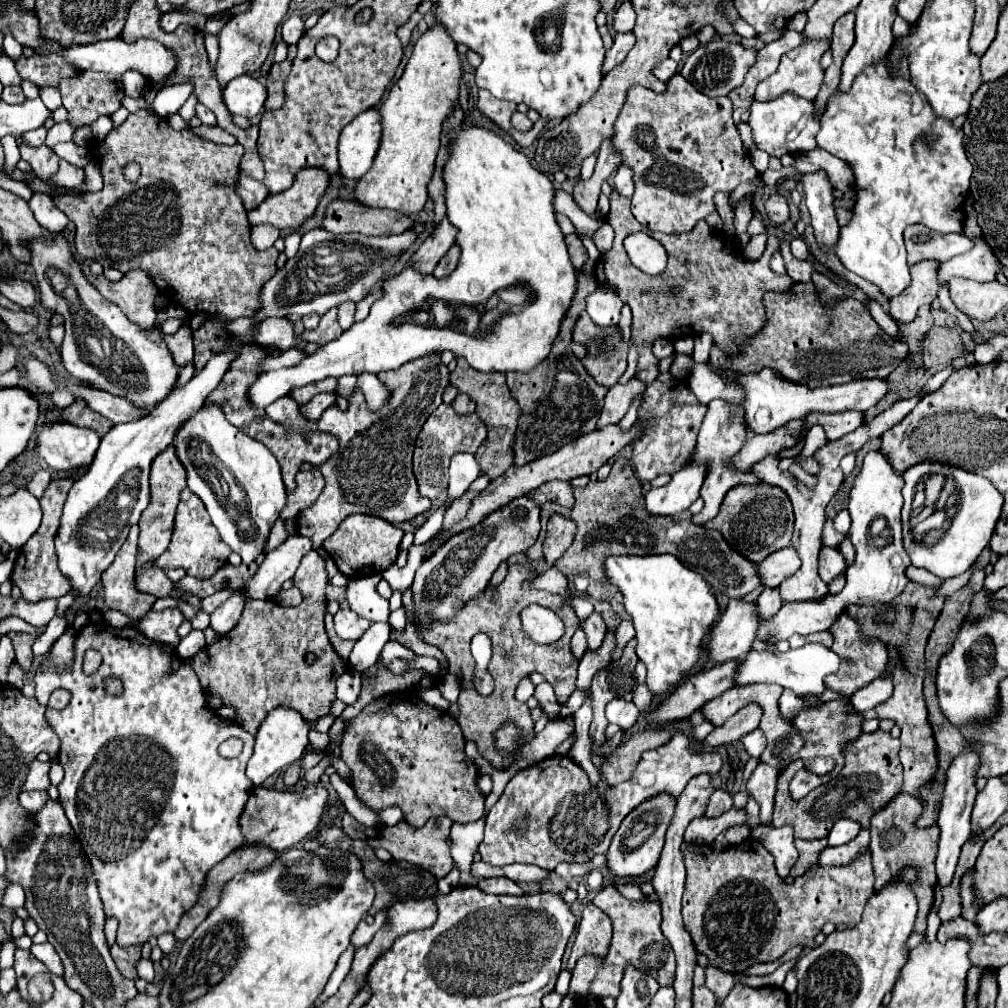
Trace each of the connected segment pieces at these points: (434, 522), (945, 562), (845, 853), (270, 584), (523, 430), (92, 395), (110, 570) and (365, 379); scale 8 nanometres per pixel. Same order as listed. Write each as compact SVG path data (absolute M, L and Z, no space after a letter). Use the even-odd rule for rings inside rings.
M445 505L439 507L435 513L429 515L429 519L427 519L427 521L421 525L421 529L415 533L415 543L423 543L423 541L427 541L429 537L433 537L433 535L441 529L443 513L445 513Z
M926 461L910 467L903 473L903 479L905 479L905 487L903 487L904 503L901 510L903 545L907 549L907 553L911 555L911 563L915 567L925 567L927 571L931 571L937 577L955 577L955 575L965 573L973 565L973 561L989 545L993 529L995 529L997 519L1001 515L1001 507L1003 507L1003 501L1001 501L1003 495L991 485L991 481L987 481L985 477L981 477L977 473L969 473L969 471L963 471L961 475L951 475L952 469L953 467L948 465ZM934 473L941 474L944 478L951 477L955 481L957 489L959 489L959 497L961 497L961 489L963 489L963 501L959 501L959 511L951 519L949 531L933 547L925 547L925 545L913 541L912 528L910 526L912 501L919 481L923 477Z
M863 827L857 839L853 839L851 843L839 847L825 847L825 851L821 851L819 855L819 865L847 865L861 851L865 851L865 847L869 847L869 829Z
M289 537L275 551L265 553L253 579L249 579L243 589L251 599L273 599L287 579L293 579L295 569L305 553L313 549L309 537Z
M579 273L579 283L577 283L573 305L569 307L561 323L561 331L553 343L551 355L529 373L517 373L517 371L507 373L507 385L511 389L511 397L515 397L515 401L521 407L519 427L517 427L517 435L513 441L513 465L515 467L531 463L533 459L539 459L541 455L549 455L565 447L565 443L571 443L573 439L595 431L595 423L601 415L603 397L607 389L599 385L587 373L583 363L571 351L571 343L573 343L571 331L577 323L579 313L585 311L587 295L591 295L595 289L597 289L595 281Z
M73 385L69 389L75 397L85 399L93 411L101 413L103 417L107 417L109 421L117 423L129 423L133 419L143 419L145 415L149 415L149 411L141 411L139 407L133 407L133 403L129 403L129 399L121 399L115 395L109 395L107 391L97 391L97 389L89 389L83 385Z
M132 525L127 541L121 545L115 561L103 571L103 599L109 609L117 609L128 617L140 620L151 609L149 594L135 589L139 526Z
M361 373L357 379L357 385L363 391L367 407L371 411L377 411L389 403L389 389L385 389L385 383L381 383L375 373Z

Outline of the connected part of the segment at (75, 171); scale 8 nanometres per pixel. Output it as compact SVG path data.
M61 159L61 167L59 173L53 177L53 183L61 183L63 187L81 187L85 183L85 171Z

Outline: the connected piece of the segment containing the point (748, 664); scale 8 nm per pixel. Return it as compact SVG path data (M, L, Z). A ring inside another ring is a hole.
M807 643L799 649L789 649L787 653L767 653L759 645L753 645L753 649L743 659L741 667L737 669L737 685L749 685L749 683L777 683L785 689L791 689L797 697L807 695L823 695L827 691L825 677L829 673L837 673L839 665L843 665L847 659L831 651L829 647L821 643Z

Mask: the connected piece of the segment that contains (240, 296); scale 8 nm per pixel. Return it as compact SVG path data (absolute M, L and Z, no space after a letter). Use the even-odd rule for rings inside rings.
M141 111L139 115L131 115L127 117L127 121L117 127L117 129L111 129L107 139L105 141L93 141L91 145L91 153L95 155L95 159L99 159L101 163L101 171L103 171L103 179L105 179L105 187L103 191L99 193L83 193L81 197L71 197L71 195L65 195L65 197L57 197L53 199L55 205L75 223L77 227L77 233L75 233L75 243L77 243L77 253L85 259L91 259L91 261L97 261L101 263L103 267L113 267L113 269L119 269L123 275L129 271L129 269L141 269L145 271L157 285L157 289L163 293L165 289L165 295L171 303L179 303L181 307L185 307L187 313L191 315L205 315L205 323L193 331L193 339L195 339L195 375L201 367L205 367L205 363L213 357L213 351L211 351L211 341L207 339L207 331L211 331L213 335L217 333L227 333L225 325L233 319L239 319L239 317L253 317L253 311L257 311L257 307L261 305L261 287L269 281L269 277L273 277L277 273L277 257L279 257L279 251L277 249L267 249L267 251L257 251L251 241L249 241L249 225L247 225L247 211L241 203L241 199L235 195L235 191L231 191L229 187L221 187L221 183L229 183L233 185L237 181L237 171L239 171L239 163L241 163L241 157L243 157L243 147L237 143L237 145L219 145L219 143L213 143L213 141L205 141L197 135L193 135L191 131L175 131L167 125L167 119L163 117L157 117L157 115L147 115L145 111ZM129 161L139 161L141 165L141 177L137 183L127 183L123 179L123 165L129 163Z

